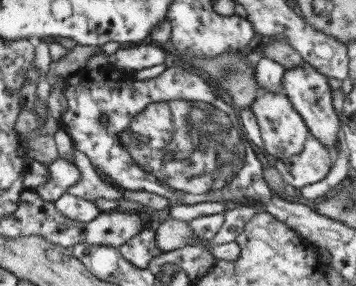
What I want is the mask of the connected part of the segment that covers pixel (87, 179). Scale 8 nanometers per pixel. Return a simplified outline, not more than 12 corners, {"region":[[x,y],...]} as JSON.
{"region":[[74,151],[78,183],[68,195],[92,205],[126,201],[120,189],[98,179],[80,151]]}

